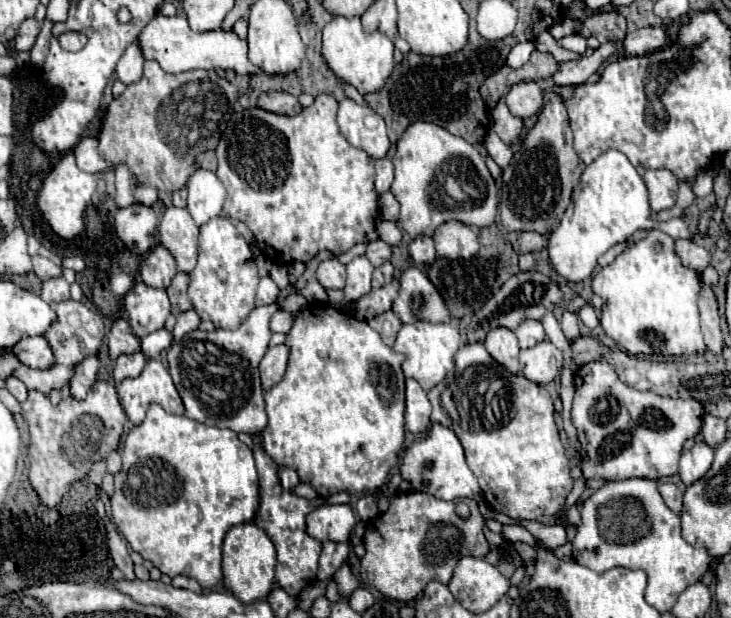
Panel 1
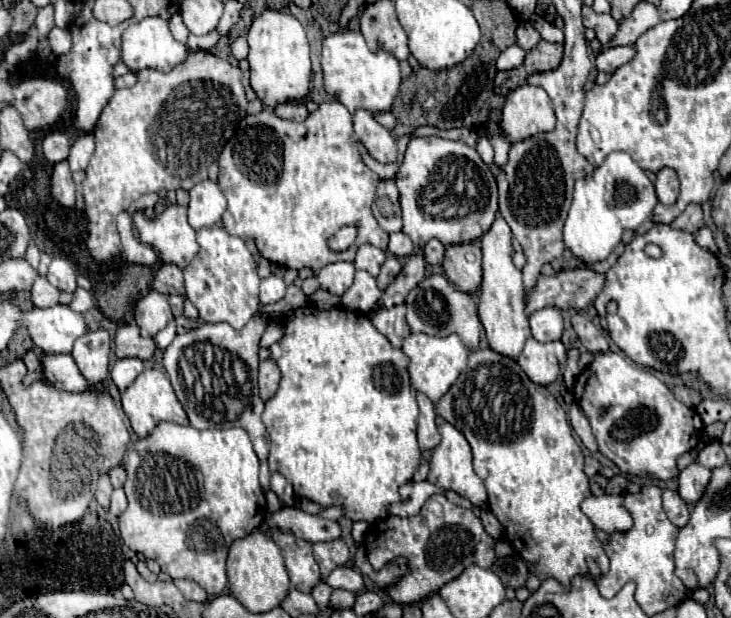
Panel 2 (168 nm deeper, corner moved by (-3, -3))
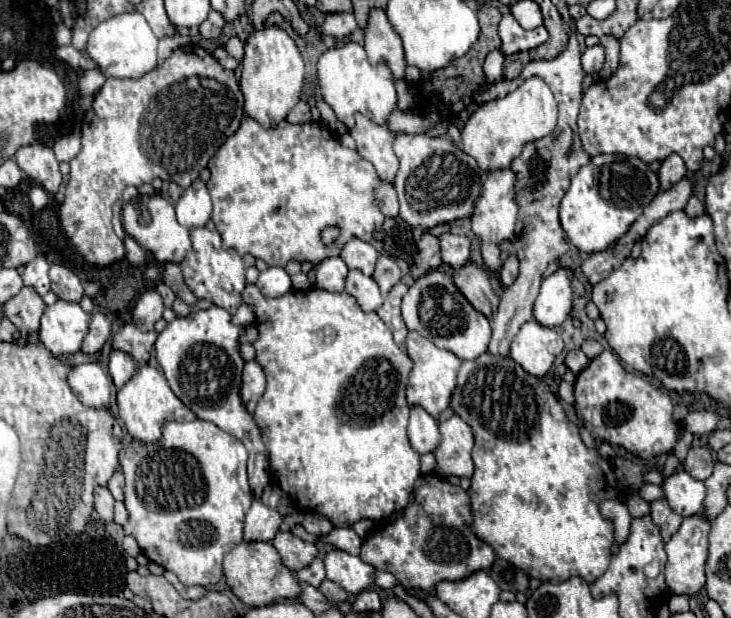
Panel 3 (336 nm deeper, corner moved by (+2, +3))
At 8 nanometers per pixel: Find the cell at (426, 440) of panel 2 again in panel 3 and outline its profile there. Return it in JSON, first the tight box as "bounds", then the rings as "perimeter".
{"bounds":[408,407,440,455],"perimeter":[[[410,407],[408,439],[418,455],[432,453],[440,443],[438,421],[432,415],[428,415],[422,407]]]}

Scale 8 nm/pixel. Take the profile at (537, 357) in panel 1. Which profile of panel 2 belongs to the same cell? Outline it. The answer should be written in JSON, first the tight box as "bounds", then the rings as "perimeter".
{"bounds":[517,337,563,385],"perimeter":[[[529,337],[517,363],[521,365],[521,369],[525,369],[527,377],[533,383],[549,385],[557,379],[557,375],[561,371],[561,361],[563,361],[559,357],[559,351],[563,351],[561,345],[563,345],[561,341],[539,343],[533,337]]]}

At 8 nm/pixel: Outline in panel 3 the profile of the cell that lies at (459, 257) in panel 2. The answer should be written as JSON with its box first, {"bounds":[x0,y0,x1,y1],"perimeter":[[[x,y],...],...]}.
{"bounds":[454,261,498,319],"perimeter":[[[472,261],[466,263],[462,269],[454,269],[454,283],[462,291],[462,295],[488,319],[496,313],[498,307],[498,293],[490,281],[490,277]]]}

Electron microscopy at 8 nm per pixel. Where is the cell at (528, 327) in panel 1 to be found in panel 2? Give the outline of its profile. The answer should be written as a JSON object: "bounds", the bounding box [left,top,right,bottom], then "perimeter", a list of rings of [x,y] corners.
{"bounds":[529,307,563,343],"perimeter":[[[545,307],[541,311],[535,311],[529,317],[529,325],[531,325],[531,335],[541,343],[561,339],[563,319],[561,319],[561,311],[555,307]]]}

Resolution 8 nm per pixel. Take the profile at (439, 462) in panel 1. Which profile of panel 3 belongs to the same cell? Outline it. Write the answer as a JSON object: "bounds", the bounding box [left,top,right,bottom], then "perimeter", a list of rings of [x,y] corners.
{"bounds":[434,415,474,477],"perimeter":[[[452,415],[450,419],[440,423],[440,435],[442,441],[438,449],[434,451],[438,467],[436,473],[440,475],[456,475],[456,477],[472,477],[474,463],[472,463],[472,447],[474,447],[474,435],[468,423],[464,423],[458,415]]]}

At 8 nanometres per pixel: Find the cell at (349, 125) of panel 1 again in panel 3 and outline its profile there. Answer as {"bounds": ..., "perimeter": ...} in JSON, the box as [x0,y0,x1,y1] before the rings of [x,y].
{"bounds":[350,113,398,183],"perimeter":[[[356,113],[354,119],[356,119],[356,127],[350,135],[356,141],[358,153],[374,165],[382,181],[394,183],[394,177],[398,173],[398,157],[392,151],[394,133],[390,135],[388,127],[376,125],[360,113]]]}

